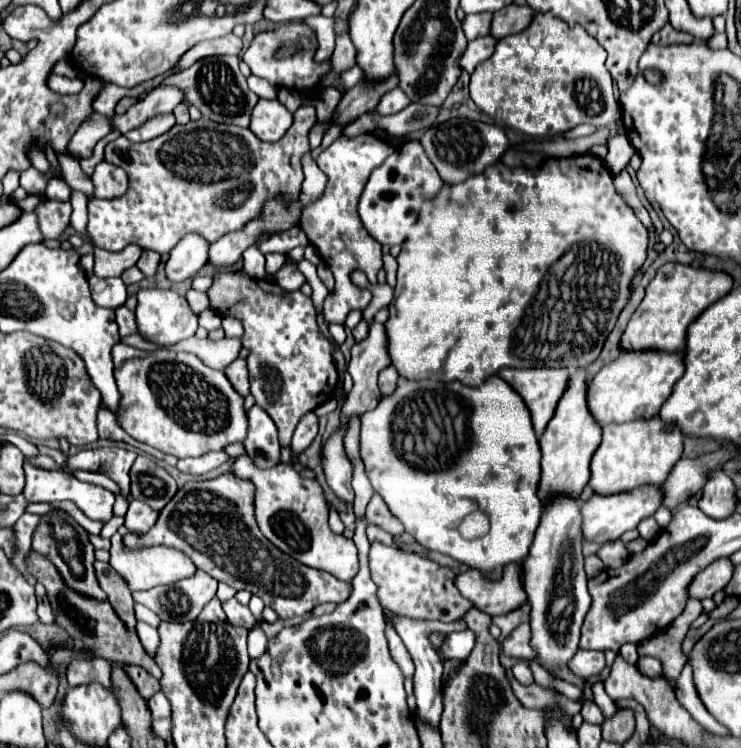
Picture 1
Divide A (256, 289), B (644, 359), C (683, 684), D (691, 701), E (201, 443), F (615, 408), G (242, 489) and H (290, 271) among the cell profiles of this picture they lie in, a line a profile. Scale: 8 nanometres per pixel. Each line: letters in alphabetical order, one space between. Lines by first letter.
A
B F
C D
E
G
H

